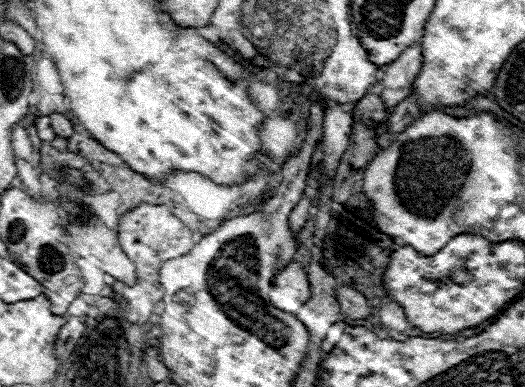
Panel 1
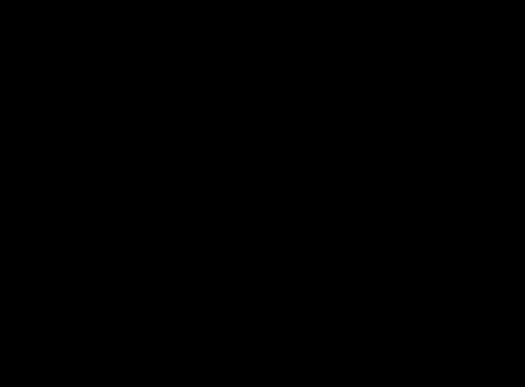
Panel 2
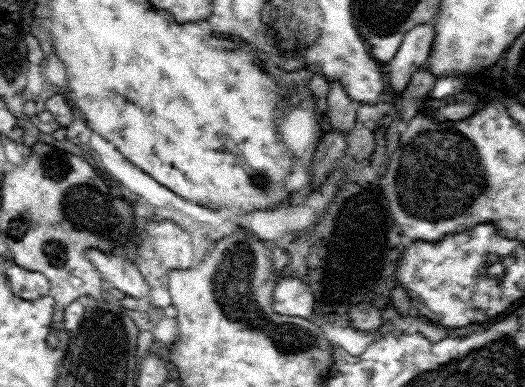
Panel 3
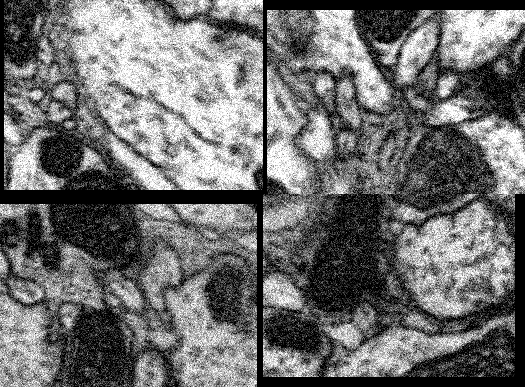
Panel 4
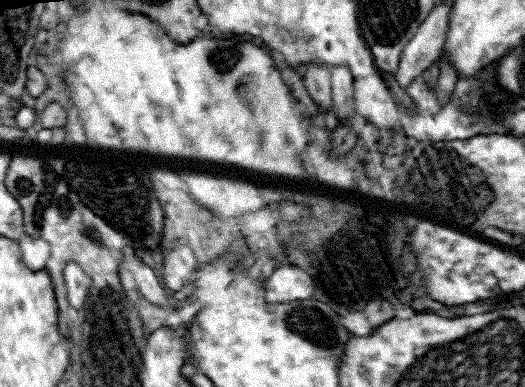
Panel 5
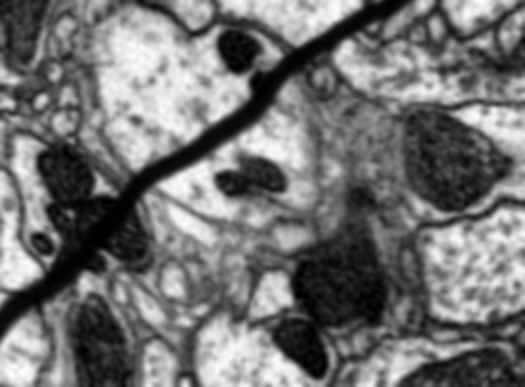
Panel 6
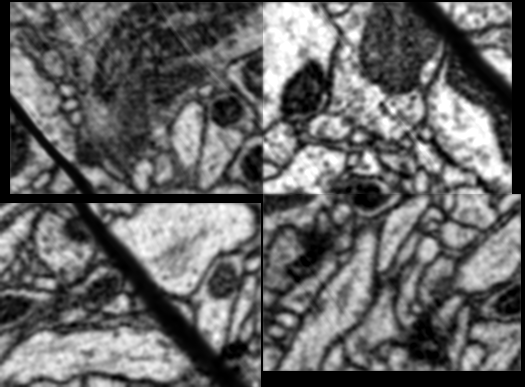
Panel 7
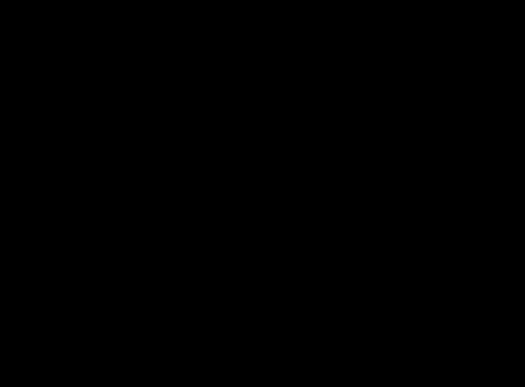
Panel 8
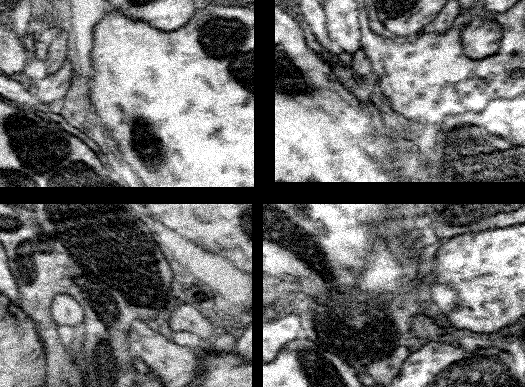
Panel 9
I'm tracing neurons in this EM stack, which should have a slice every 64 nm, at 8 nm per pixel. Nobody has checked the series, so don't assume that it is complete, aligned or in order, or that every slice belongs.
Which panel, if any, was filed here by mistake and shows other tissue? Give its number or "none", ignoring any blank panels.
7

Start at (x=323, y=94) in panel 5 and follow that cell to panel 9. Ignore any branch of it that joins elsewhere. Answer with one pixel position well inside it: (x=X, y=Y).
(x=311, y=8)

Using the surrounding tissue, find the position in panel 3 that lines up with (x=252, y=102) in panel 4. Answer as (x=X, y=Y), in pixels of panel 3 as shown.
(x=244, y=106)

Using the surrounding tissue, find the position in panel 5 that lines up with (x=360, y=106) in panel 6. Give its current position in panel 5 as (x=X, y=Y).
(x=379, y=146)

